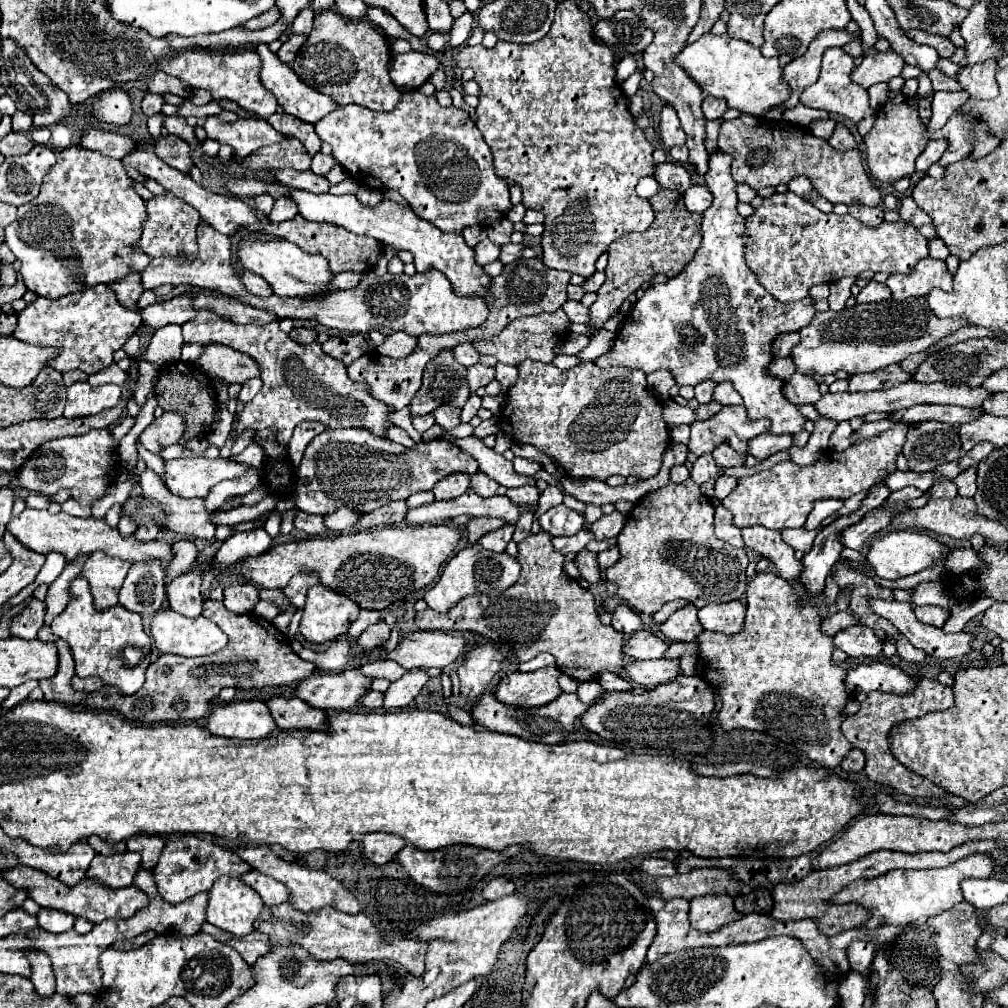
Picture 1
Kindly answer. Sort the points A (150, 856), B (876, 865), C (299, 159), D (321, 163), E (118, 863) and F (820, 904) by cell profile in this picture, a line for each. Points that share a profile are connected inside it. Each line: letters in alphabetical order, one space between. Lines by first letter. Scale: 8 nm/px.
A
B F
C
D
E

